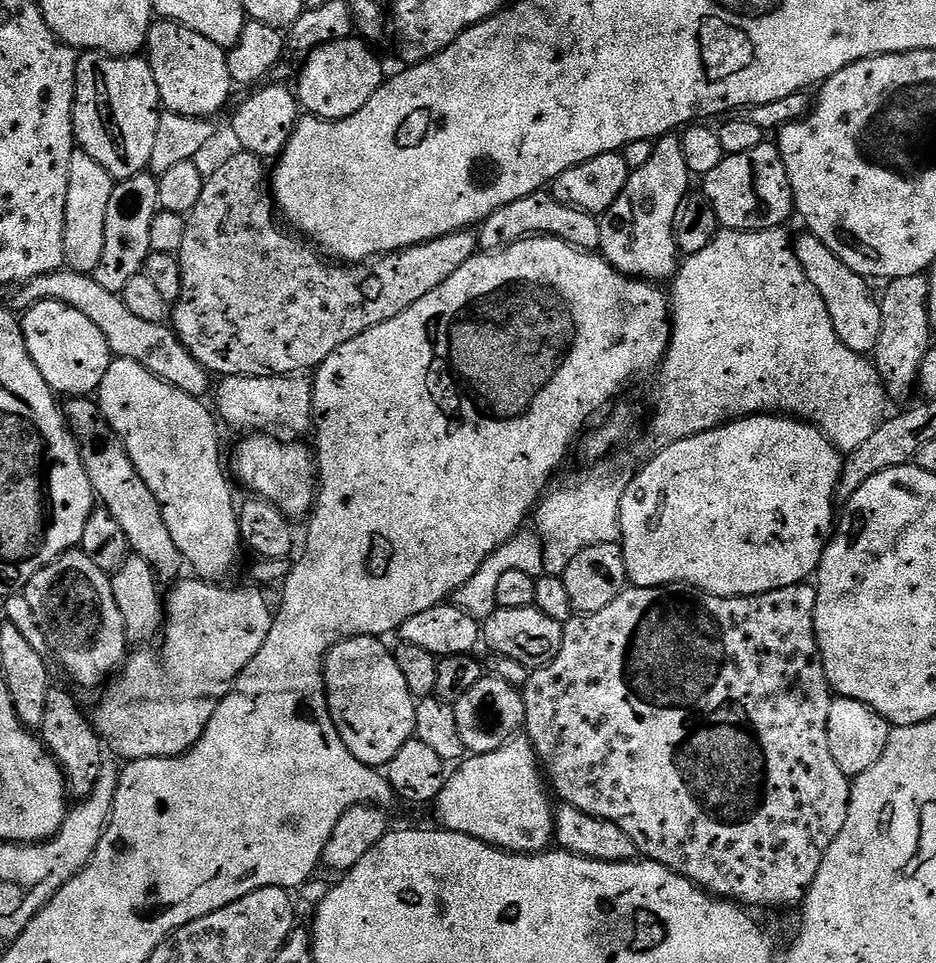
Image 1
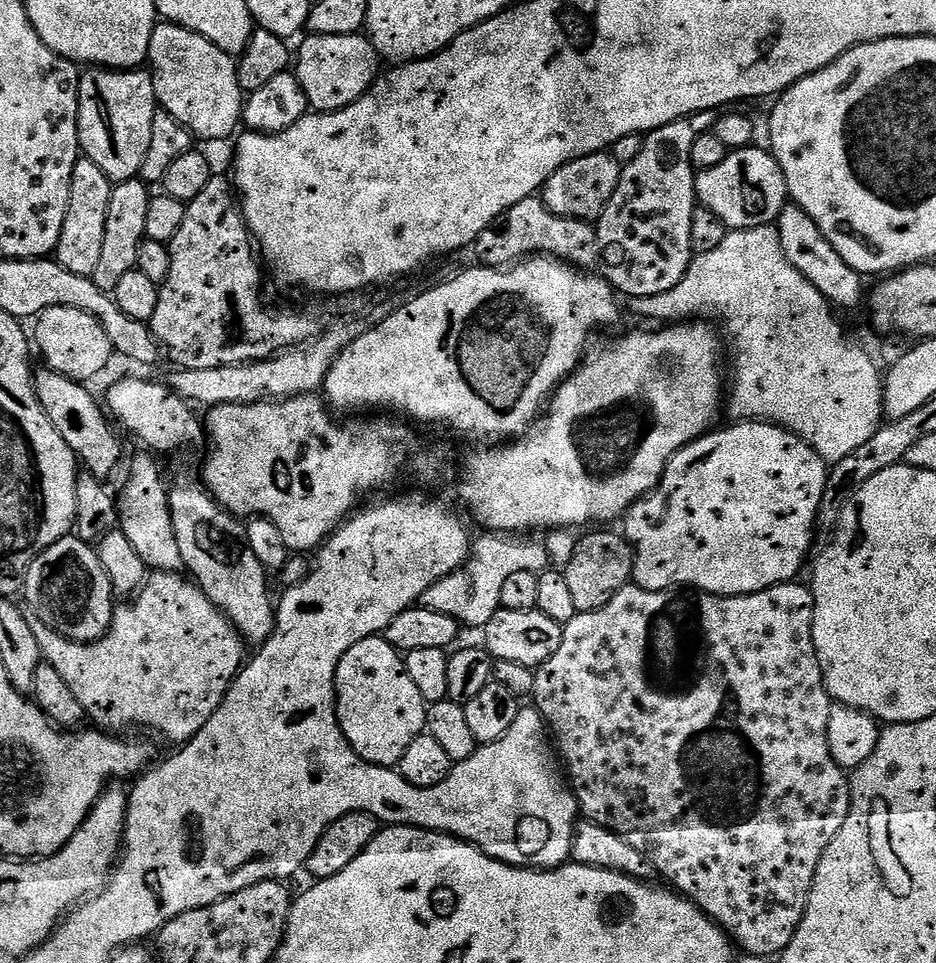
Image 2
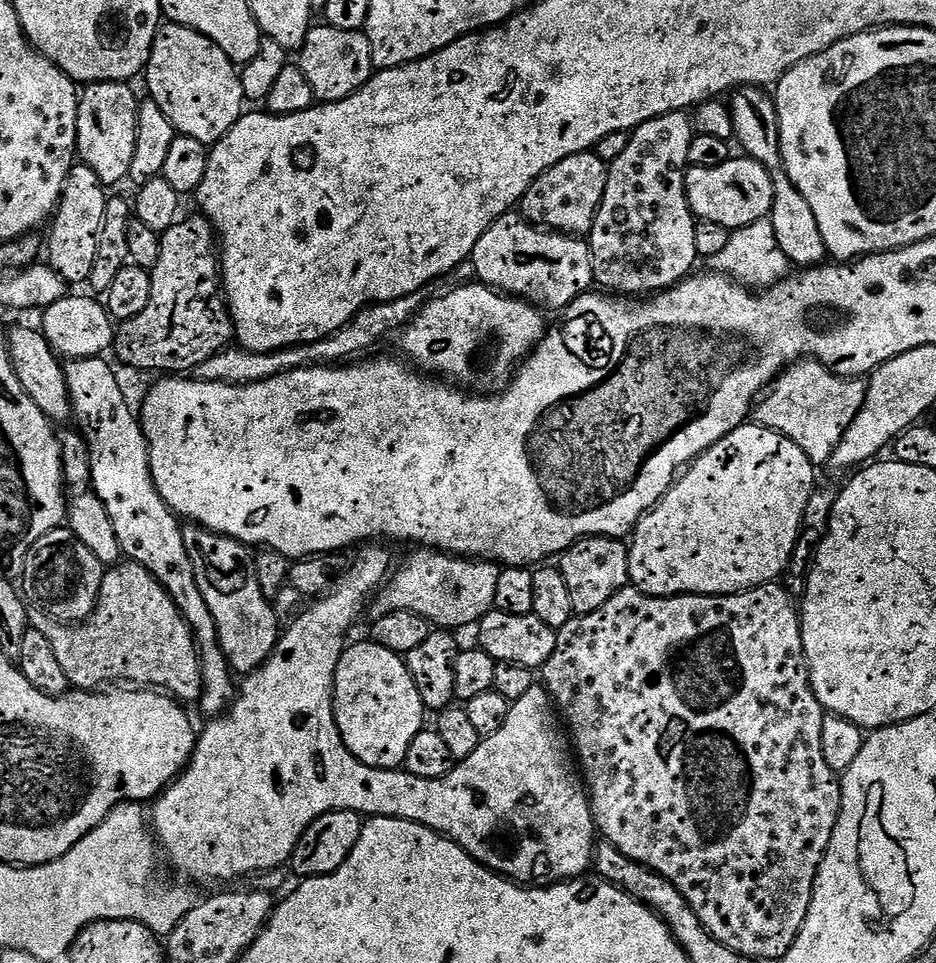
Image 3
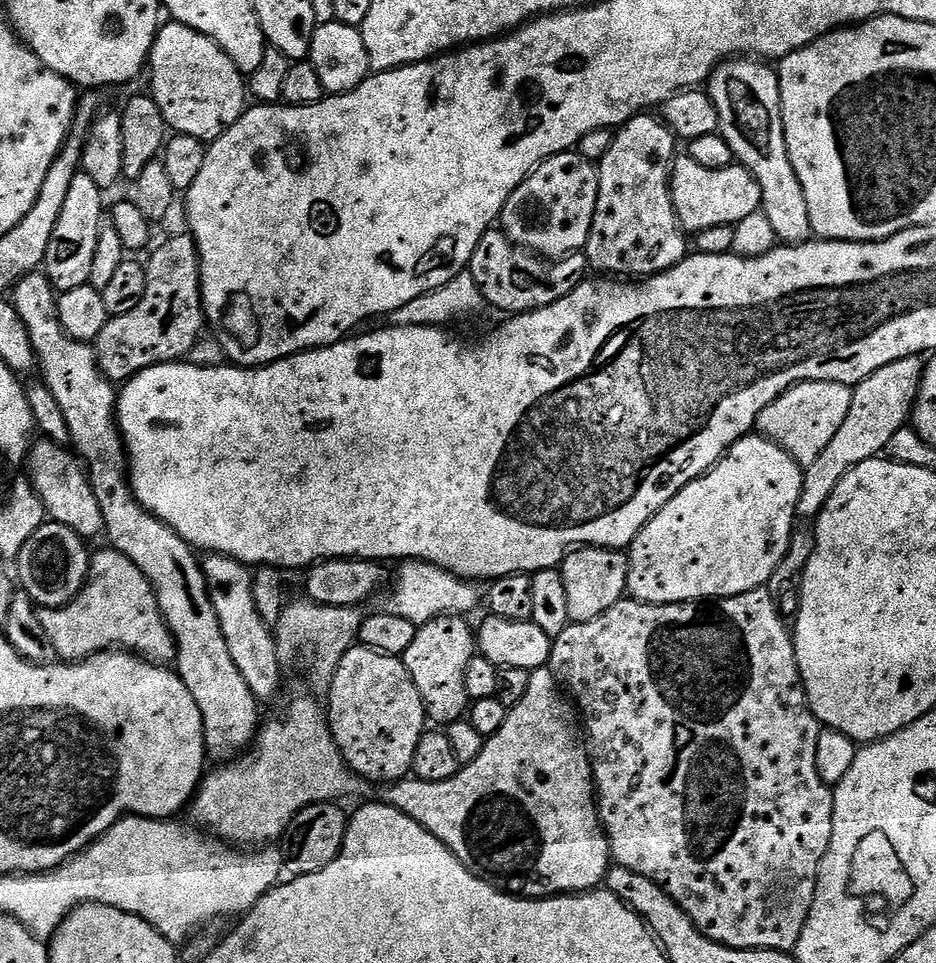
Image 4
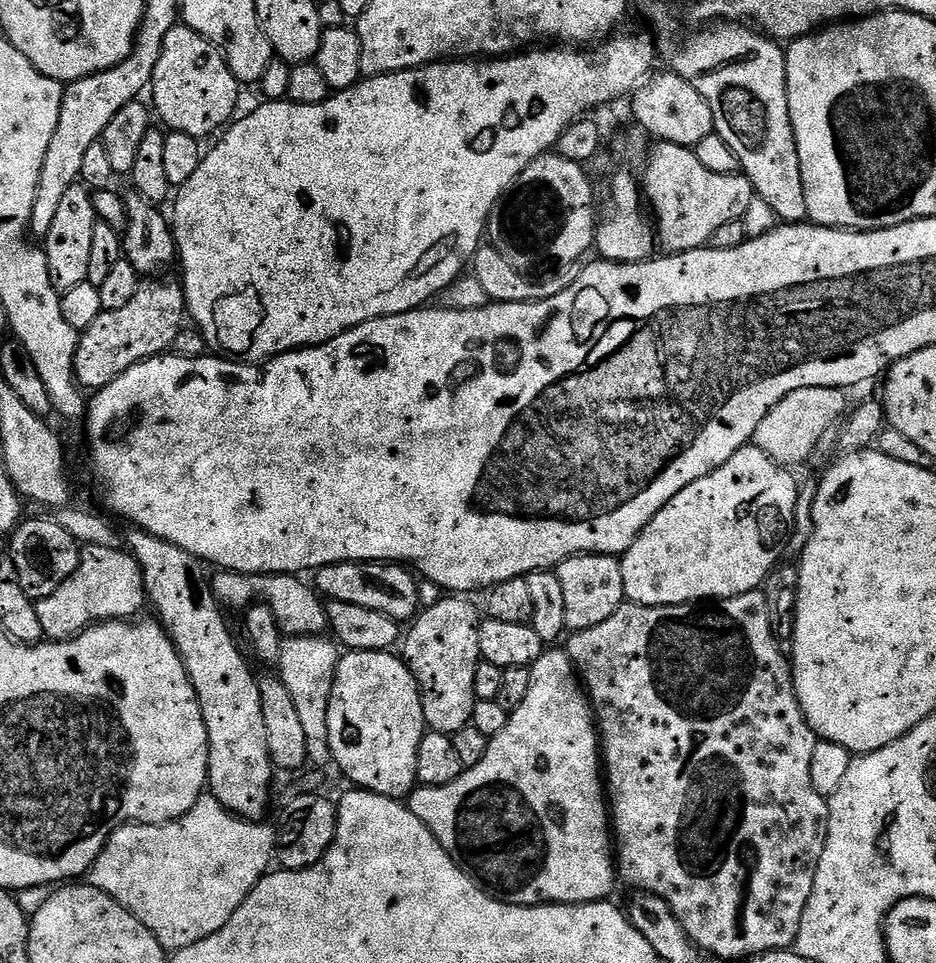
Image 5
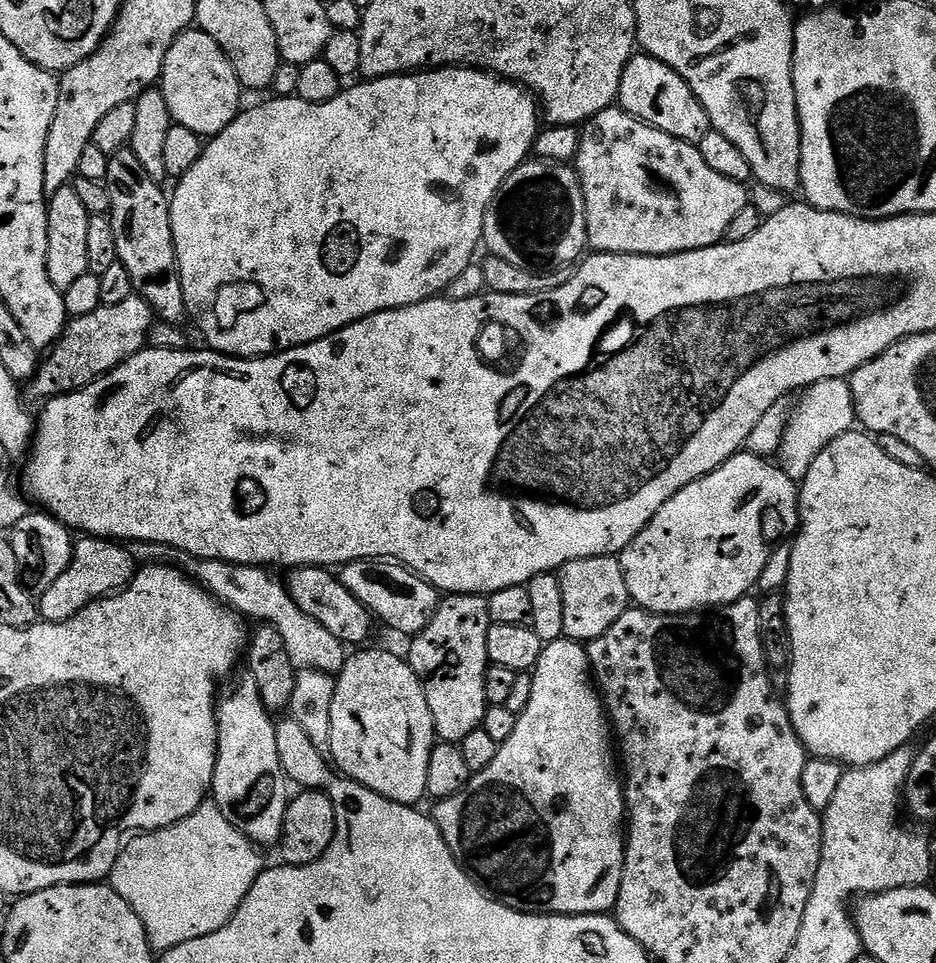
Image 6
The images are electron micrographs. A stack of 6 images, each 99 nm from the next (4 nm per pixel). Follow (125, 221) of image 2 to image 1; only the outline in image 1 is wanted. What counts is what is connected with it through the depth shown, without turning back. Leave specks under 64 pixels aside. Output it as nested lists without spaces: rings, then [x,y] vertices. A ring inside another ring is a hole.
[[[145,170],[134,178],[117,183],[106,210],[106,246],[94,273],[98,286],[119,294],[130,278],[143,273],[146,258],[153,252],[150,246],[150,222],[154,222],[159,208],[158,179],[151,172]]]

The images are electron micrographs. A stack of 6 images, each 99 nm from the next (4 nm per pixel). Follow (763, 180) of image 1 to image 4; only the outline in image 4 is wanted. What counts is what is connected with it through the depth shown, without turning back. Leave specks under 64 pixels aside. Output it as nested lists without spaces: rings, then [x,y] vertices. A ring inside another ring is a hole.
[[[680,154],[675,157],[672,166],[671,185],[679,227],[688,234],[710,230],[710,226],[719,224],[734,226],[742,222],[742,218],[750,218],[750,214],[761,211],[762,190],[756,179],[742,166],[706,170],[706,166],[698,166],[694,158]]]

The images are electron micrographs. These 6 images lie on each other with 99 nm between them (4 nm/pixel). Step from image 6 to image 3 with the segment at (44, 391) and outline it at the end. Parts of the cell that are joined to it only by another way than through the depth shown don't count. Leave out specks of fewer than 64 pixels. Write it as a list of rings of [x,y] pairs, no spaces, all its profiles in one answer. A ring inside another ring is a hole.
[[[195,215],[189,220],[177,220],[174,226],[170,226],[170,230],[163,232],[160,238],[162,254],[158,254],[158,266],[150,269],[150,302],[146,302],[146,310],[142,310],[142,314],[123,321],[115,333],[114,353],[116,352],[117,358],[140,372],[188,374],[202,362],[206,362],[206,358],[218,354],[233,343],[232,313],[228,311],[228,302],[222,287],[218,237],[207,216]]]

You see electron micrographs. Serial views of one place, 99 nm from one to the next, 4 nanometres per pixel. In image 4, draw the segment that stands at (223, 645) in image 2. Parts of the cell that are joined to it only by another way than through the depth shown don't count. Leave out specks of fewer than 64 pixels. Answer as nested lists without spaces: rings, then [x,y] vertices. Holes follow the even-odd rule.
[[[104,546],[97,556],[95,553],[91,557],[88,580],[69,604],[61,608],[40,608],[38,618],[46,630],[46,638],[50,638],[50,646],[54,646],[57,657],[64,662],[87,660],[89,656],[109,650],[131,652],[161,666],[171,665],[176,659],[176,640],[164,621],[156,592],[150,586],[146,574],[142,574],[142,570],[138,570],[138,566],[134,566],[126,554],[117,552],[111,546]]]

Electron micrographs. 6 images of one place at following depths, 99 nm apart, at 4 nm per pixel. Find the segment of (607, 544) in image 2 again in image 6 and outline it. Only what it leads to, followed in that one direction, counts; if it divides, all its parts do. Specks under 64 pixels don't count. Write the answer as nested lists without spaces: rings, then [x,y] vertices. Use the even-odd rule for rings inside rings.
[[[595,556],[570,562],[559,569],[562,586],[562,603],[566,609],[566,619],[562,621],[564,636],[577,642],[591,642],[602,638],[618,618],[630,607],[630,597],[626,590],[626,578],[615,556]]]

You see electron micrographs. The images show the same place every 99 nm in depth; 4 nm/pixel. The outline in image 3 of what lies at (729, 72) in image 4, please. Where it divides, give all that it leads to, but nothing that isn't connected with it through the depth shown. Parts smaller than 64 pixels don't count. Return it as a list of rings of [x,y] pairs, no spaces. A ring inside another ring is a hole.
[[[749,86],[737,88],[731,93],[730,107],[732,121],[736,131],[734,140],[745,148],[747,159],[757,160],[772,173],[774,182],[774,202],[770,219],[774,226],[774,235],[778,237],[778,246],[782,246],[782,254],[796,266],[819,266],[825,263],[828,247],[824,245],[822,230],[818,230],[818,218],[814,218],[814,210],[810,210],[810,202],[802,198],[802,194],[790,182],[788,175],[781,170],[780,162],[780,127],[776,113],[776,101],[768,96],[763,87]],[[732,99],[732,100],[731,100]]]

